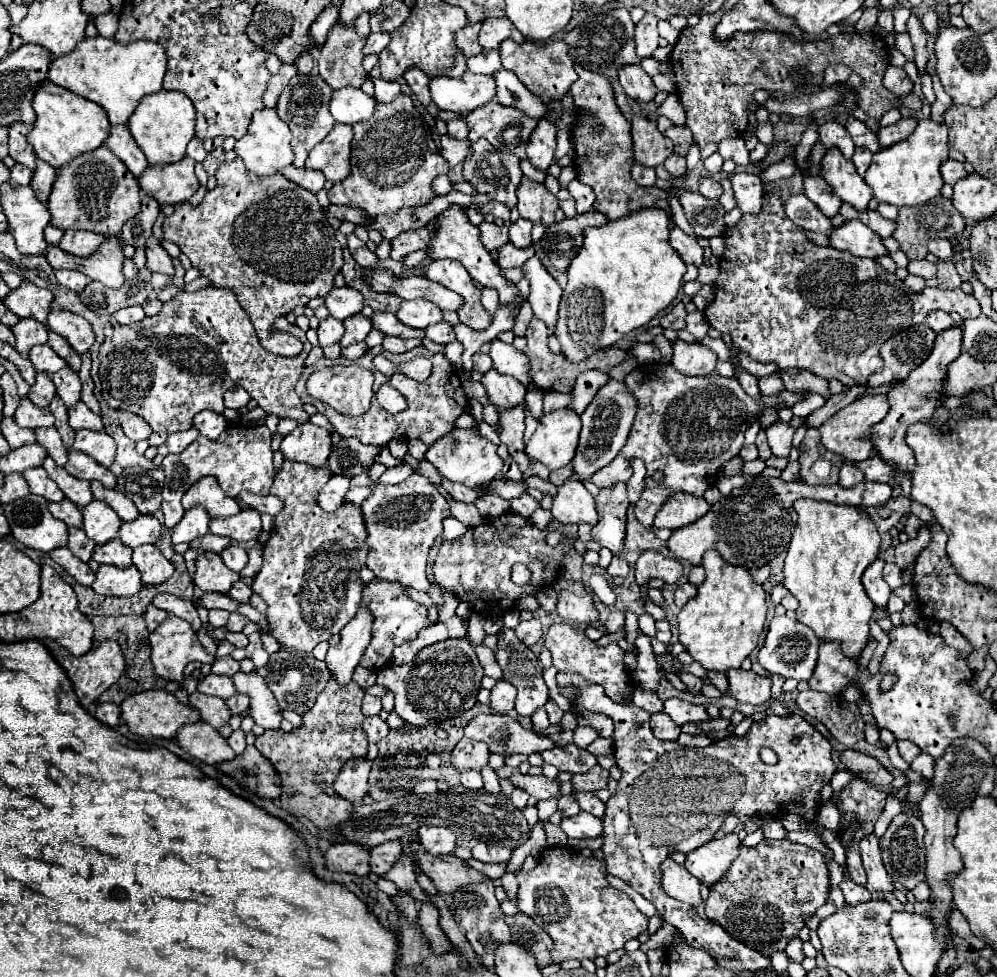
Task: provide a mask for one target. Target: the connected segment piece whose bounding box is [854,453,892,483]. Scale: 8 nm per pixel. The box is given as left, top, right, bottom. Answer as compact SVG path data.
M876 453L870 455L870 457L864 459L864 461L854 463L854 467L858 467L858 469L864 473L866 481L878 481L878 483L884 481L884 483L888 483L888 479L892 477L892 467L886 465Z

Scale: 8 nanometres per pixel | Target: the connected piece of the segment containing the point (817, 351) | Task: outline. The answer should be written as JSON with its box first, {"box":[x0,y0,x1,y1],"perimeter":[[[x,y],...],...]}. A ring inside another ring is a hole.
{"box":[704,193,980,387],"perimeter":[[[778,193],[764,197],[764,209],[758,215],[744,215],[736,227],[726,229],[726,251],[720,257],[720,275],[714,283],[716,299],[704,315],[710,327],[730,335],[734,347],[754,361],[776,363],[780,369],[806,369],[824,379],[838,379],[848,387],[866,385],[868,377],[882,369],[880,345],[896,329],[922,323],[930,311],[956,311],[962,319],[978,317],[980,303],[962,289],[910,291],[894,273],[886,273],[876,259],[854,257],[848,251],[820,247],[806,239],[784,213]]]}

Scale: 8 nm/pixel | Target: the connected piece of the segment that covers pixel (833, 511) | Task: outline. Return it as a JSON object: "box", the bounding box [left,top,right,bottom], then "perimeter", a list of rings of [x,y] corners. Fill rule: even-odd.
{"box":[784,499,880,659],"perimeter":[[[798,499],[794,507],[798,513],[798,521],[784,559],[784,585],[800,603],[796,609],[796,619],[800,623],[806,623],[818,639],[840,643],[842,653],[848,659],[858,659],[868,645],[870,617],[874,611],[874,603],[870,601],[862,585],[862,573],[878,557],[880,535],[874,523],[854,507],[832,505],[828,501],[814,499]]]}

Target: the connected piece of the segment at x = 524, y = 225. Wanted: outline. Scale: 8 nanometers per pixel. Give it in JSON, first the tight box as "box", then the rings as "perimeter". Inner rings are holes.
{"box":[510,219,532,247],"perimeter":[[[518,219],[510,225],[510,243],[516,247],[530,247],[532,239],[530,239],[530,231],[532,231],[532,221],[526,219]]]}

